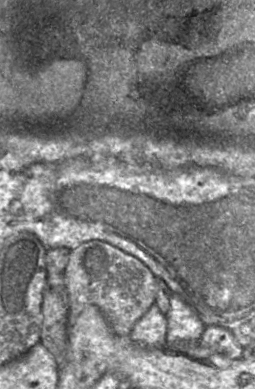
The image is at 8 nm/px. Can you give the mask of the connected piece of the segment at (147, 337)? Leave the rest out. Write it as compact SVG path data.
M153 304L133 326L130 337L137 344L147 348L164 348L167 346L166 335L166 316Z

